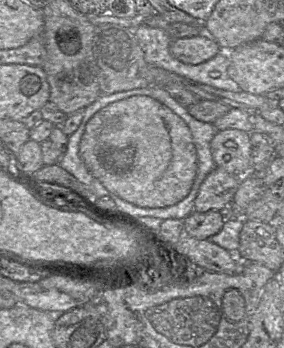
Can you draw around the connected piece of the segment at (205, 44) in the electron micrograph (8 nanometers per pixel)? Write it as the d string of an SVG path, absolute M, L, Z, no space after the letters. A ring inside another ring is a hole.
M201 33L195 37L173 39L169 50L179 61L198 65L216 56L221 48L211 36Z

